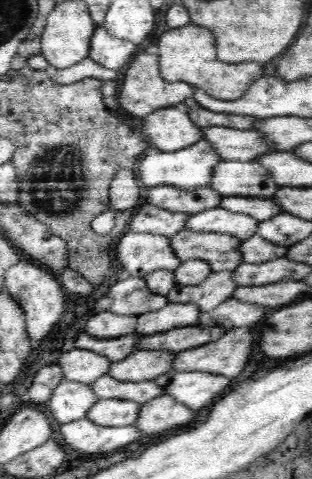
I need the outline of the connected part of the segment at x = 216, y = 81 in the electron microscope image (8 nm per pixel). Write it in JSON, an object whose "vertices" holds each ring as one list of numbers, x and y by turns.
{"vertices":[[184,26,178,30,170,30,161,34,154,49,159,58,160,74,168,82,184,80,194,87,206,91,209,96,220,100,237,100,250,88,252,82,264,74,260,62,241,62,228,64,217,56,217,40,208,28,200,26]]}

